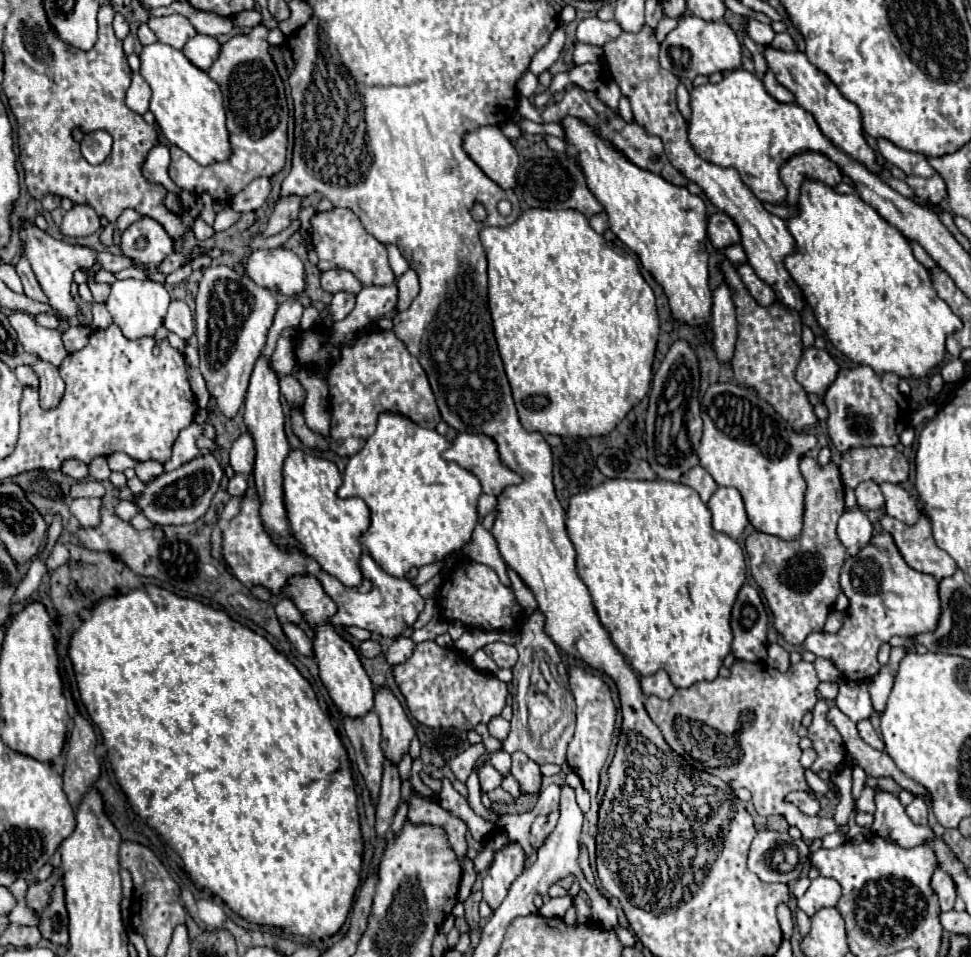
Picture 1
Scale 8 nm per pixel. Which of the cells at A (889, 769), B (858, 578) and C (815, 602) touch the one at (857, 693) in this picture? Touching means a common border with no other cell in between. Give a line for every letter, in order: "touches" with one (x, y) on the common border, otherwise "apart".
A: touches (844, 713)
B: touches (855, 681)
C: apart

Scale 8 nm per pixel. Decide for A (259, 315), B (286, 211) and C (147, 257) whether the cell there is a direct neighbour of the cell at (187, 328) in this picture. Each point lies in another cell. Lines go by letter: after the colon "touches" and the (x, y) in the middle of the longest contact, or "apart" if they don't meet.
A: touches (194, 325)
B: apart
C: apart

